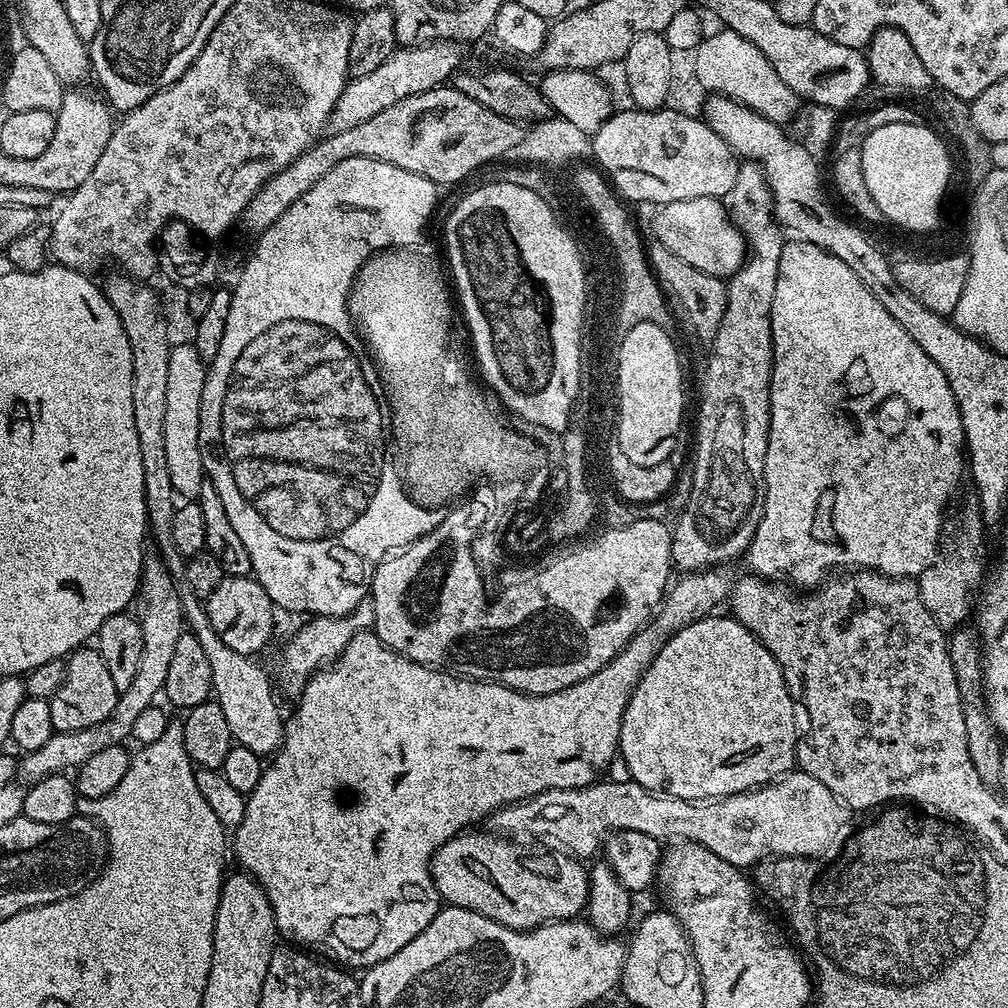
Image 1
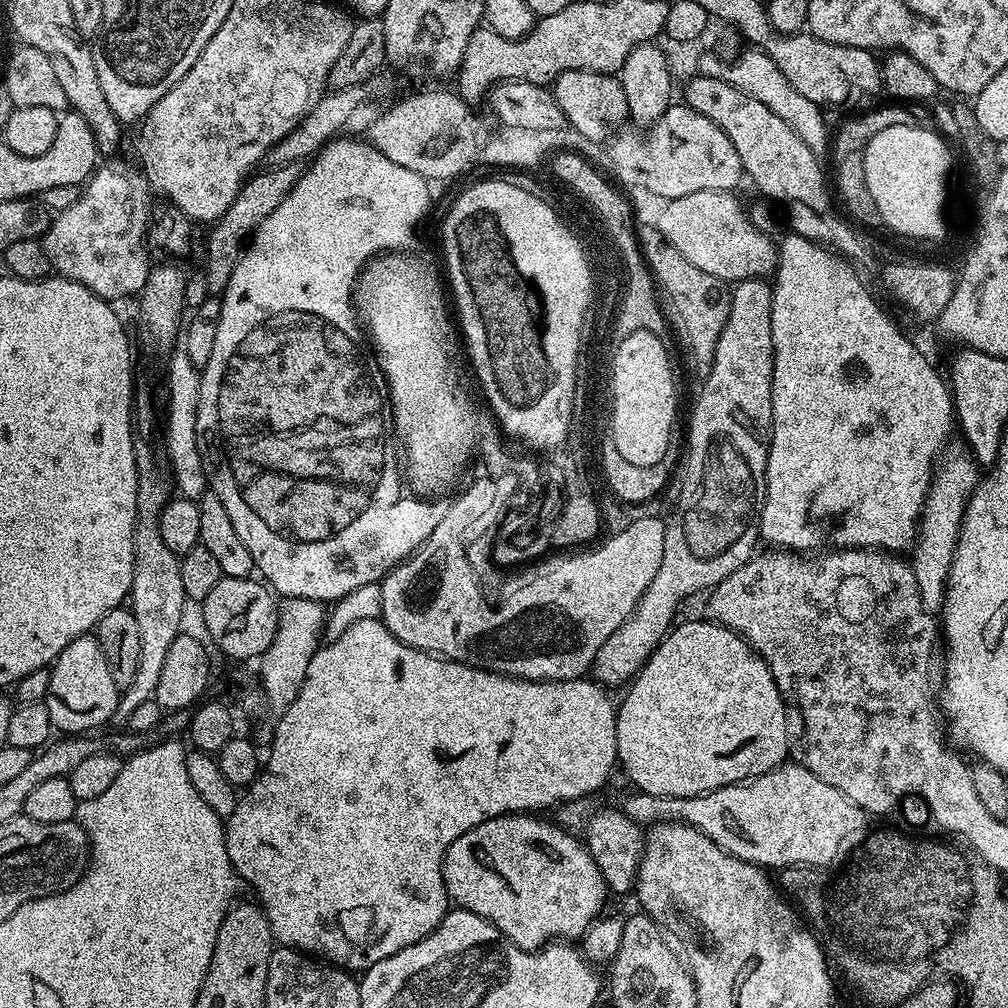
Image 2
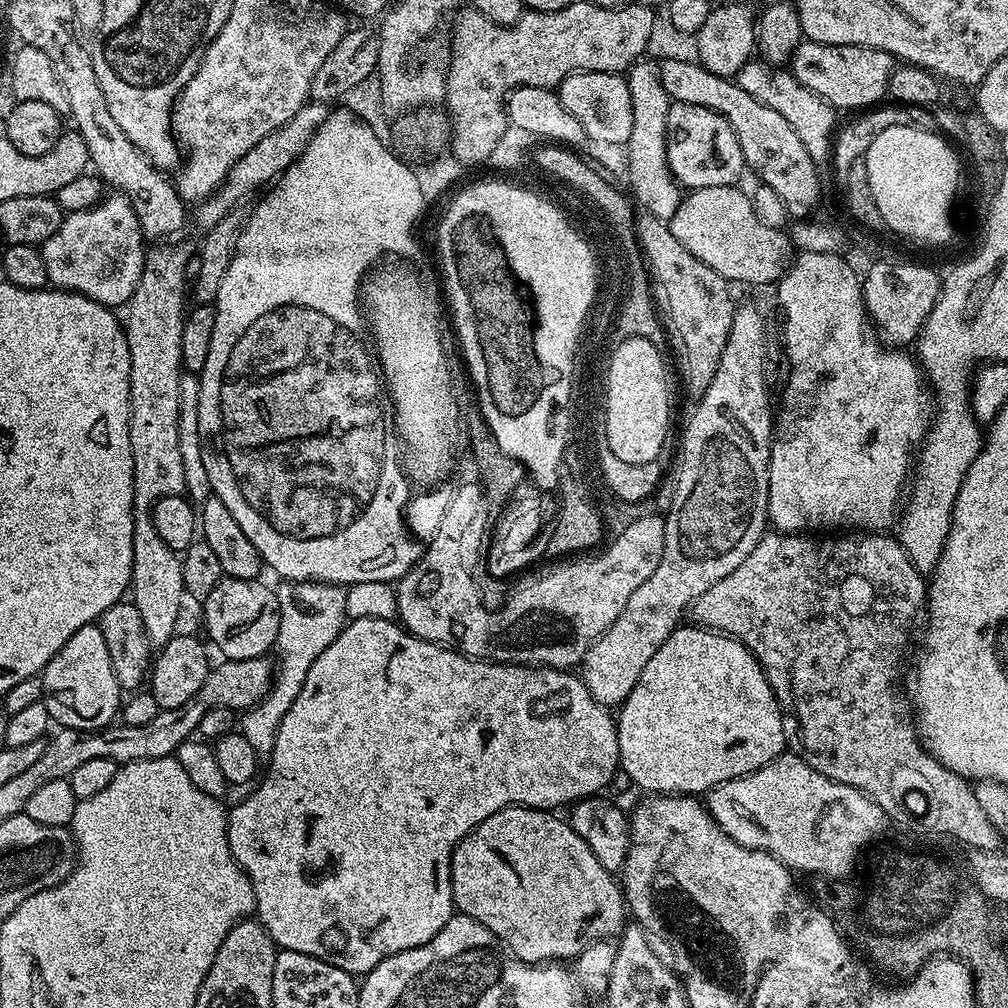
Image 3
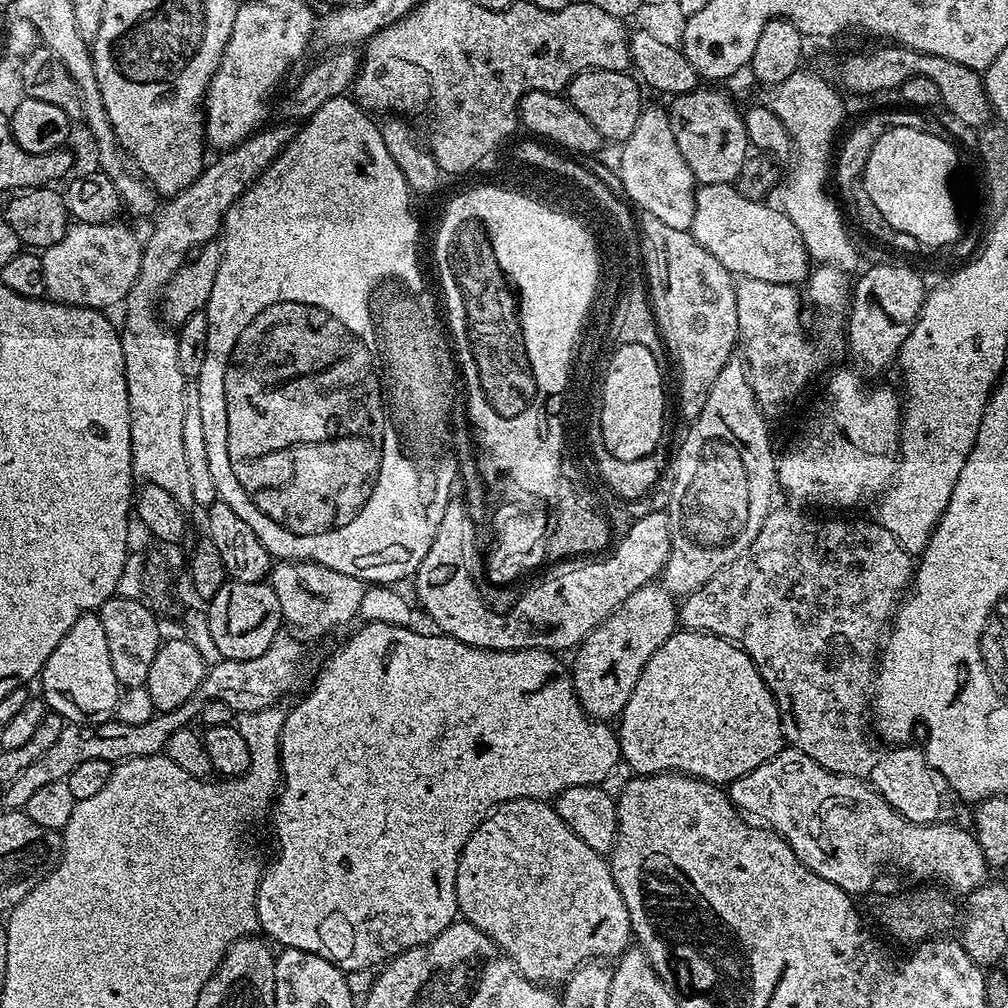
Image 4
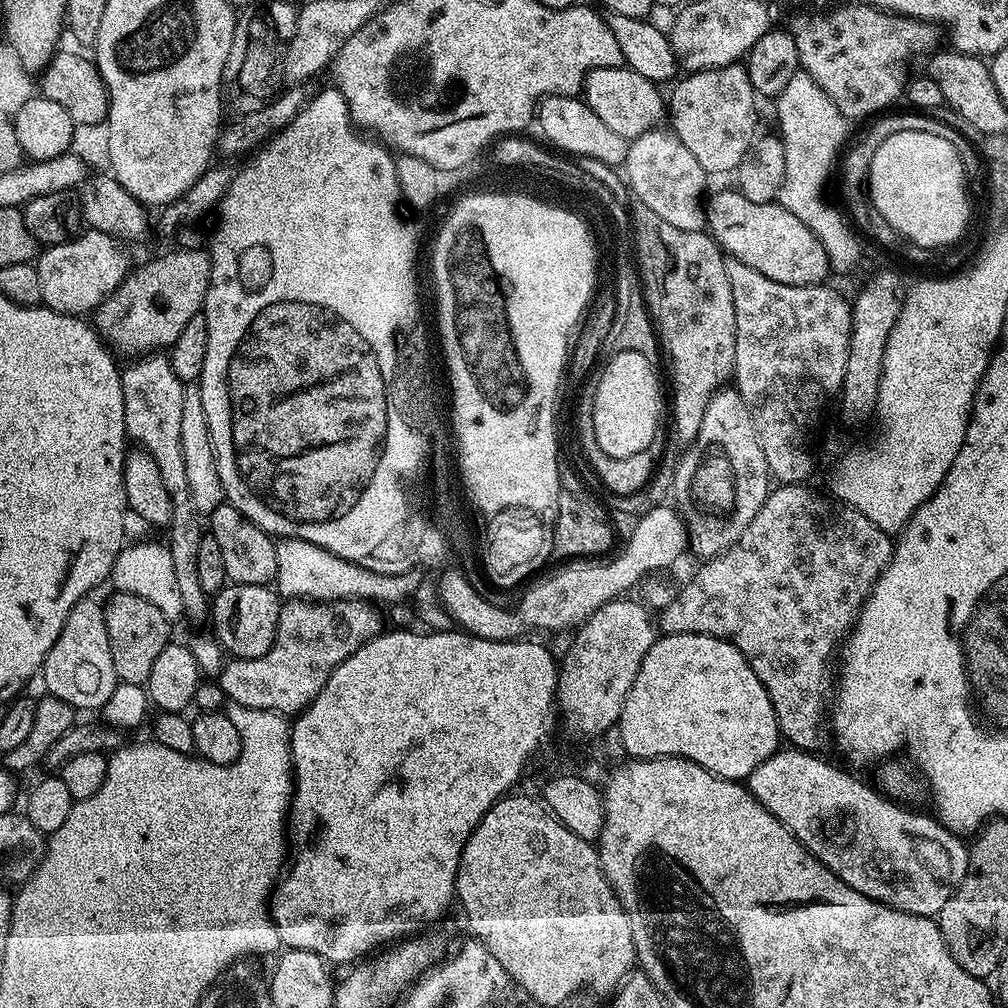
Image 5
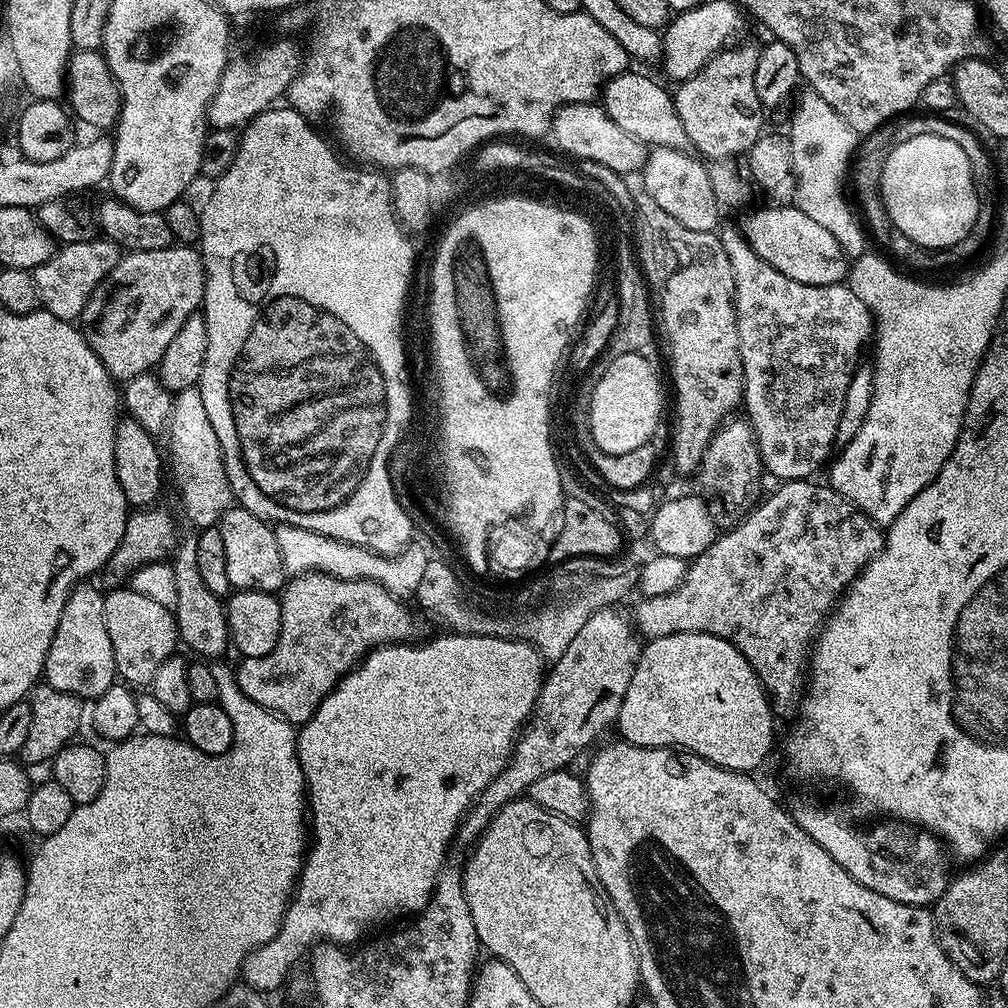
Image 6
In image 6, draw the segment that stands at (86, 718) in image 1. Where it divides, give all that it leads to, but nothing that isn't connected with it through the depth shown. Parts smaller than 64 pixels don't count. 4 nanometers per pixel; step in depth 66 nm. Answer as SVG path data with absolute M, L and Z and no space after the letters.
M92 582L77 584L66 598L58 618L58 630L54 630L50 650L44 659L42 676L50 687L81 698L95 698L117 679L114 650L102 618L103 605L104 592L96 589Z

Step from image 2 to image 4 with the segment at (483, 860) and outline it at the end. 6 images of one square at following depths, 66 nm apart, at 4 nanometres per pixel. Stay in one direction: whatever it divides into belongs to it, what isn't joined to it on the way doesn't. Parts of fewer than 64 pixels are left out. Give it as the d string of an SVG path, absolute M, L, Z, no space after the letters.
M507 800L504 804L496 805L488 813L488 817L472 831L458 862L456 906L459 915L478 930L485 932L509 956L512 965L526 979L541 986L559 985L571 976L572 971L579 964L583 964L586 960L623 956L628 951L630 941L633 939L630 914L626 910L626 902L622 902L622 894L612 877L609 861L601 853L590 850L590 846L586 846L586 842L582 842L582 838L578 838L578 834L574 834L574 830L570 830L570 826L566 826L566 822L562 822L562 818L556 813L555 807L542 800Z

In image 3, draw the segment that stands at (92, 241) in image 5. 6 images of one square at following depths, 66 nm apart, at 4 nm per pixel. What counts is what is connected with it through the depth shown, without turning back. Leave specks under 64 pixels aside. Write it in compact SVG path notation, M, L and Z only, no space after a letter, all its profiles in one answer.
M108 194L92 208L67 213L40 253L46 258L51 287L77 292L116 310L119 304L120 307L127 305L138 286L138 278L142 278L146 241L132 203L125 196Z

